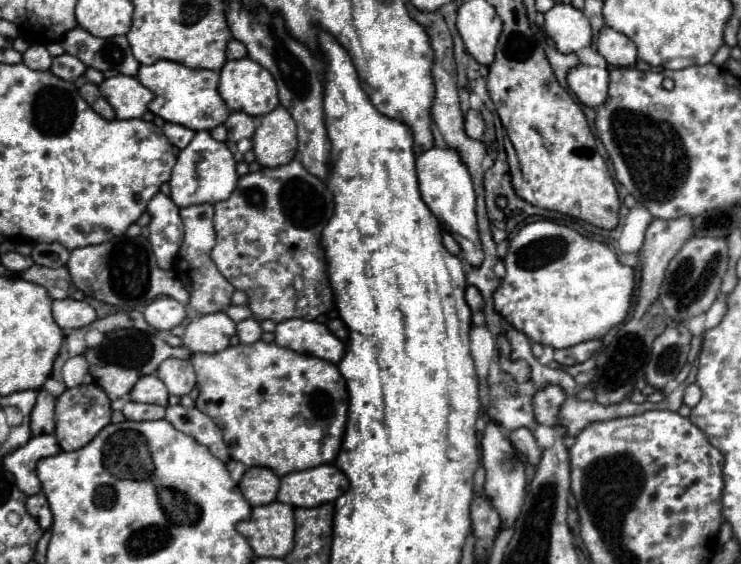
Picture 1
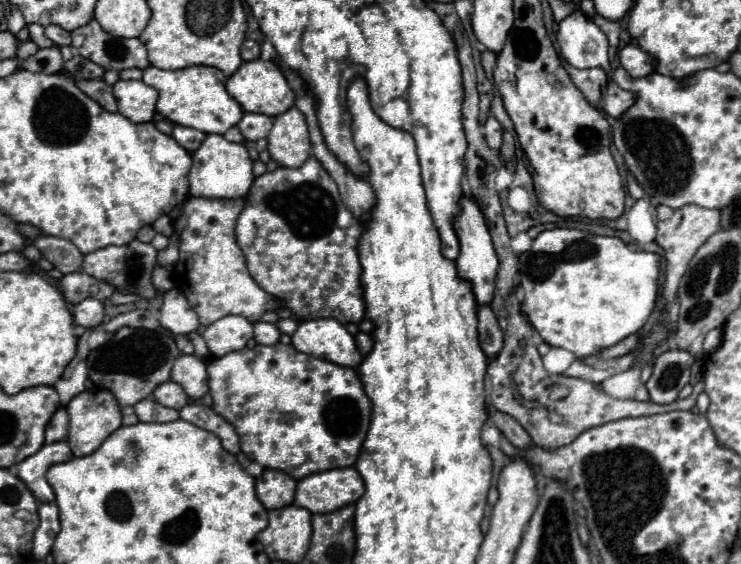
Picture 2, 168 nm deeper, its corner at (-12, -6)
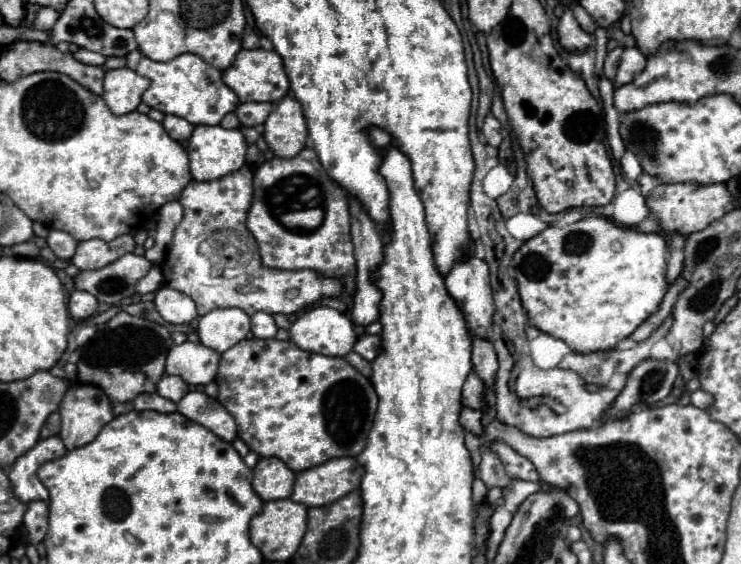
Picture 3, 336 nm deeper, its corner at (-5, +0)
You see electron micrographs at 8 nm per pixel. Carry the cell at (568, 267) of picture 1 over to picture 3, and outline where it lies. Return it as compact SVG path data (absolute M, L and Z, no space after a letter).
M605 216L583 218L575 224L555 228L549 226L535 238L527 240L513 256L517 270L517 288L527 310L529 324L553 338L563 340L573 352L591 354L613 350L633 330L657 312L667 292L667 240L659 232L641 232L637 228L621 228Z

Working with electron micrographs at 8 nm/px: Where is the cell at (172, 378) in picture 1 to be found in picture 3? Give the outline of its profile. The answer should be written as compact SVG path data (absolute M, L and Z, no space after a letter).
M183 342L169 350L165 372L181 376L193 386L201 386L215 380L219 360L221 354L209 350L201 342Z

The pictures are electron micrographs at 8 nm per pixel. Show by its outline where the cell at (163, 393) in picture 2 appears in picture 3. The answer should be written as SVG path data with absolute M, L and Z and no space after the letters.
M165 374L159 384L157 384L157 392L167 398L167 400L173 400L173 402L179 402L189 390L189 384L183 380L183 378L177 378L177 376L169 376Z

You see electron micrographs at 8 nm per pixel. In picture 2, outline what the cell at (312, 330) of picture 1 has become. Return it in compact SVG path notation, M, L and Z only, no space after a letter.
M334 318L304 320L292 334L292 346L298 352L330 360L340 366L358 368L362 356L348 330Z

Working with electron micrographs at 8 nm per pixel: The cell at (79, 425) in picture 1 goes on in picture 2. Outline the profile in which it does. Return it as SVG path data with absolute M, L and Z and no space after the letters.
M96 388L96 390L86 390L78 396L74 396L68 406L68 416L70 416L70 430L68 430L68 444L72 448L74 456L88 456L94 450L98 450L102 446L102 442L122 426L122 414L120 414L120 406L116 402L116 398L112 396L112 392L104 390L104 388Z

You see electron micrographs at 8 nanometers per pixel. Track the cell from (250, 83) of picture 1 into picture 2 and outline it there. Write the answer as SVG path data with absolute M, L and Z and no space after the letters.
M252 60L252 62L242 62L242 66L228 78L226 90L230 92L232 98L242 106L244 112L256 112L256 114L266 114L266 116L278 116L284 114L288 108L294 106L294 92L288 88L288 82L284 80L280 68L274 62L266 60Z

